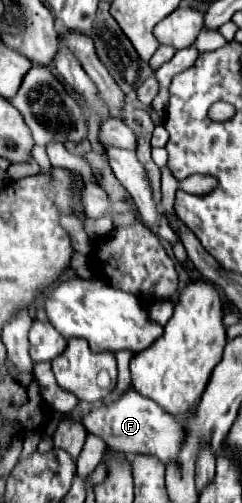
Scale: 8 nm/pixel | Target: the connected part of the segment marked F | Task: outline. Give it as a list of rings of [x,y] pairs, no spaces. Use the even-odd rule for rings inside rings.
[[[134,388],[124,392],[120,400],[92,410],[88,416],[84,416],[82,424],[90,434],[104,438],[104,442],[110,448],[118,448],[120,452],[132,456],[150,454],[160,458],[164,464],[170,464],[170,460],[178,456],[178,448],[182,448],[182,440],[186,440],[186,436],[182,436],[182,432],[186,432],[186,426],[176,422],[176,418],[166,410],[162,410],[154,400],[140,396]]]

